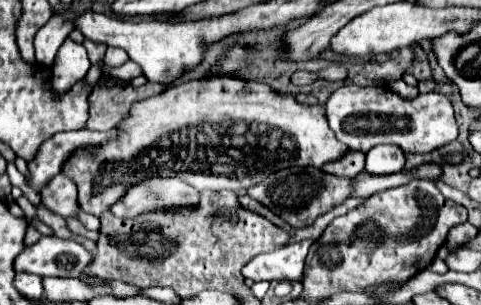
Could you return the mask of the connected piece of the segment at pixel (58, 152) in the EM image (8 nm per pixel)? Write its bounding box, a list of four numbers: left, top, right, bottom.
[27,129,115,193]

